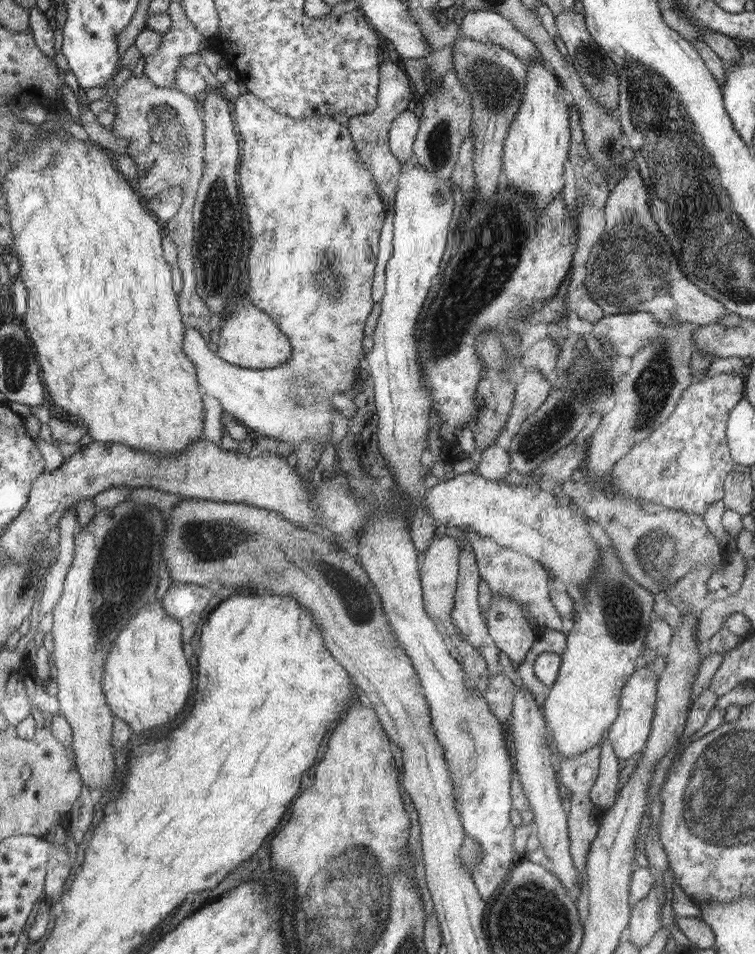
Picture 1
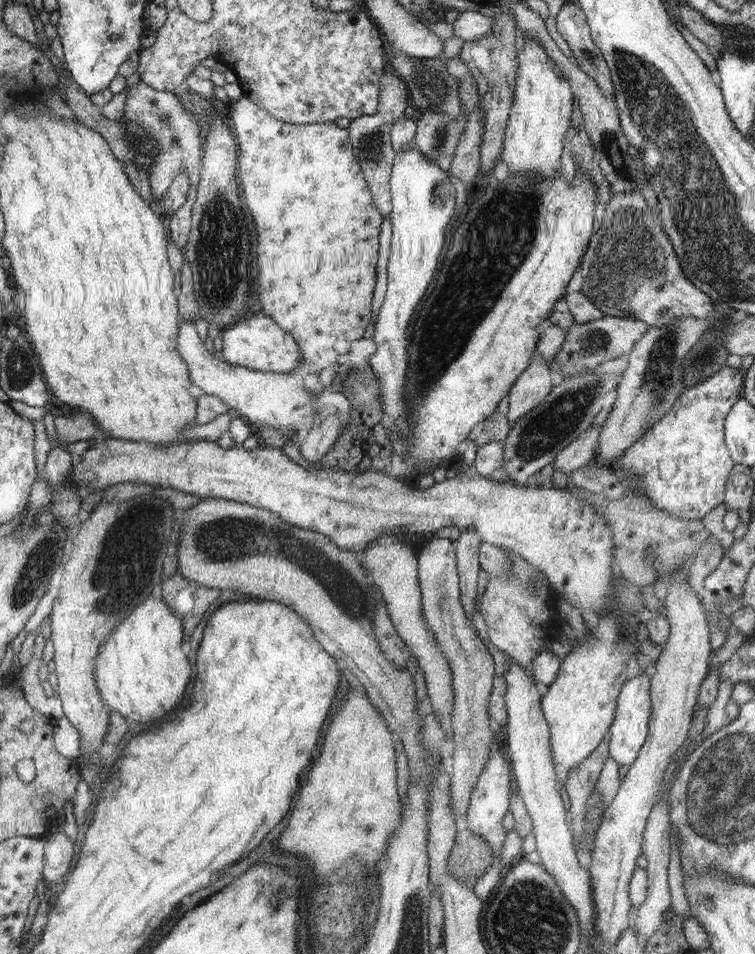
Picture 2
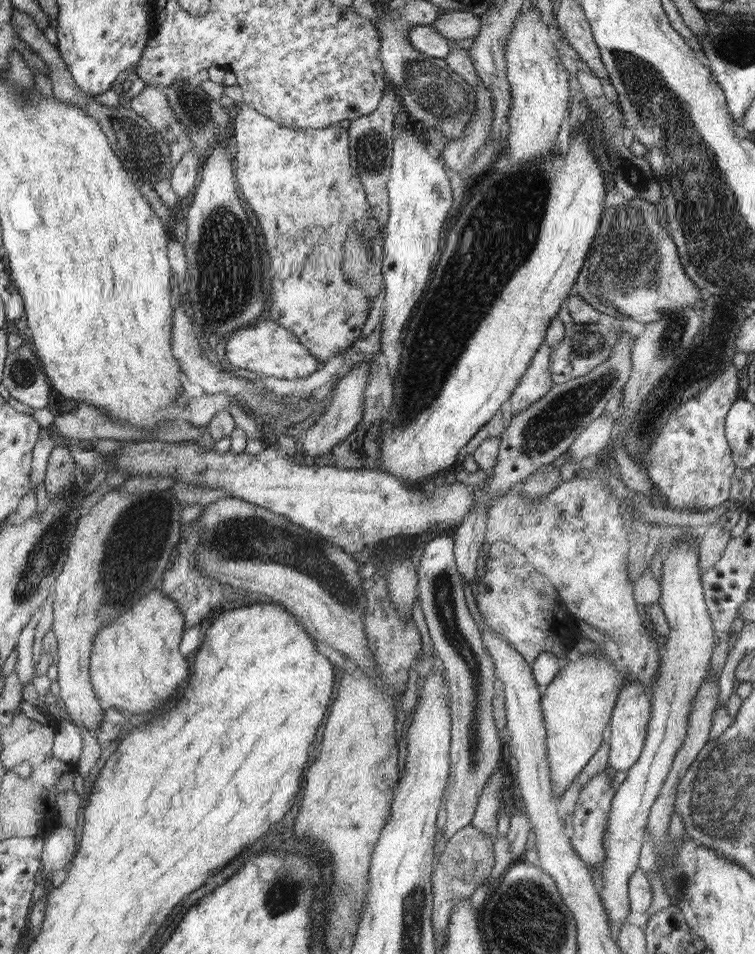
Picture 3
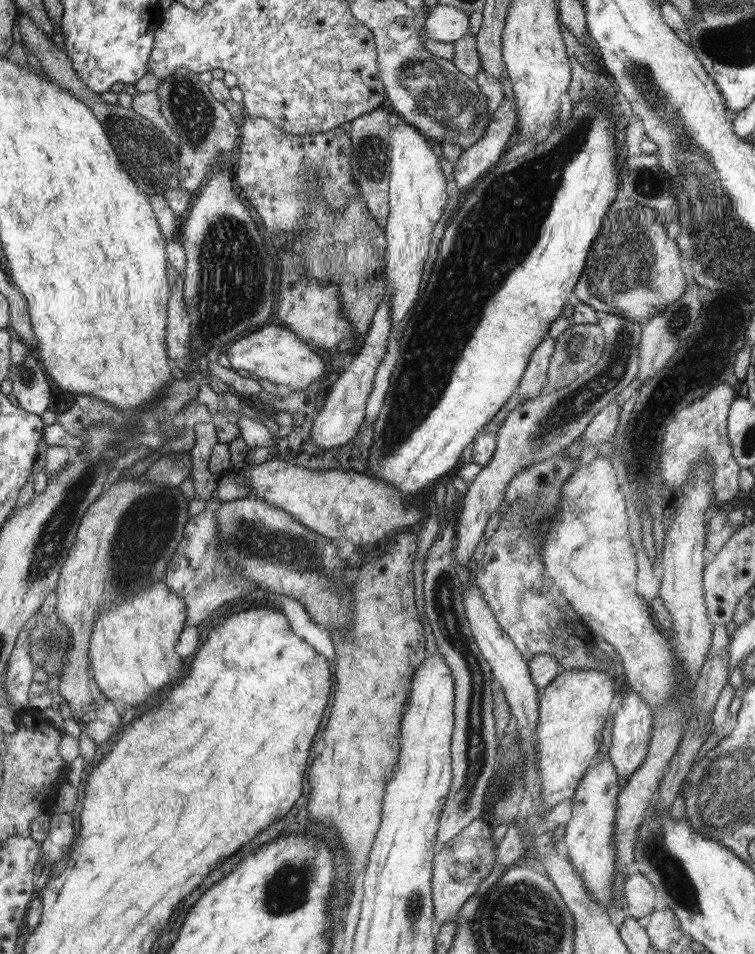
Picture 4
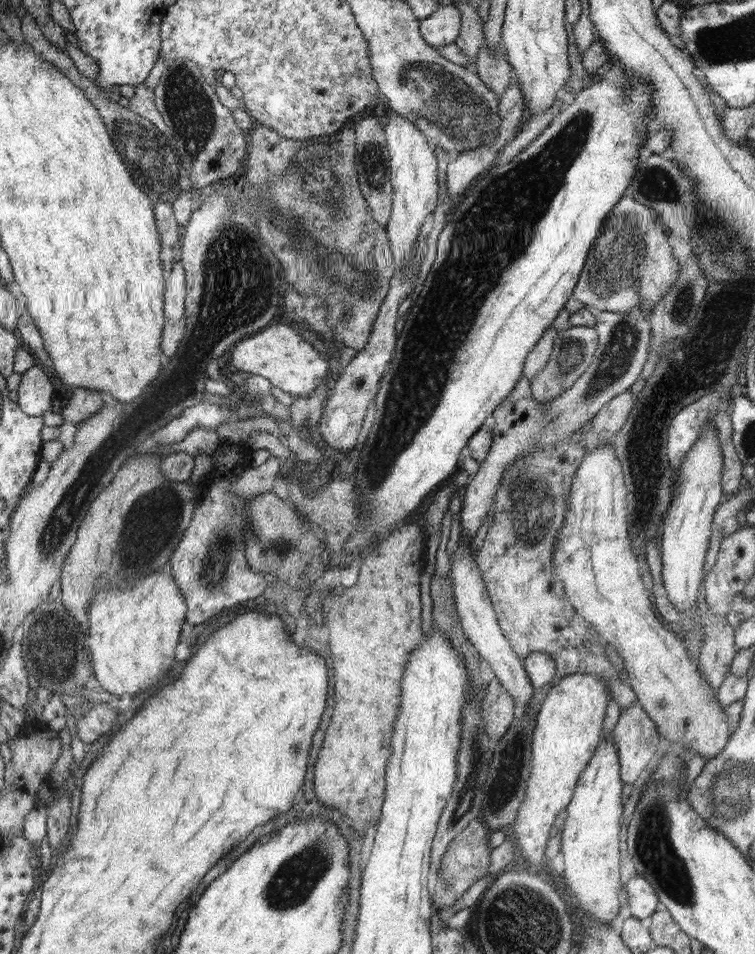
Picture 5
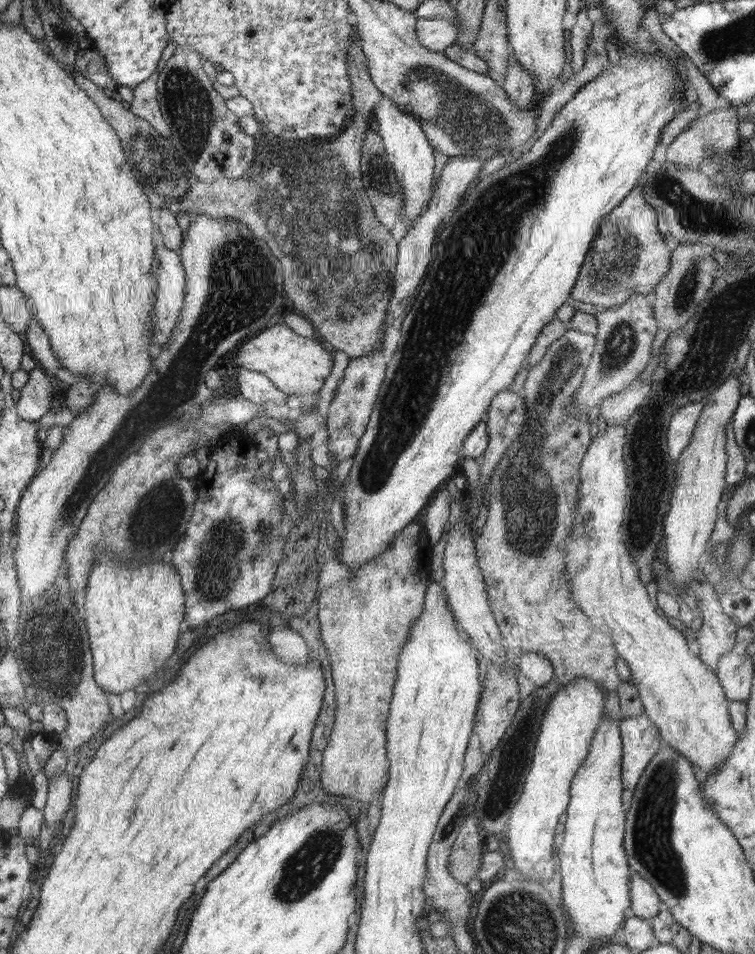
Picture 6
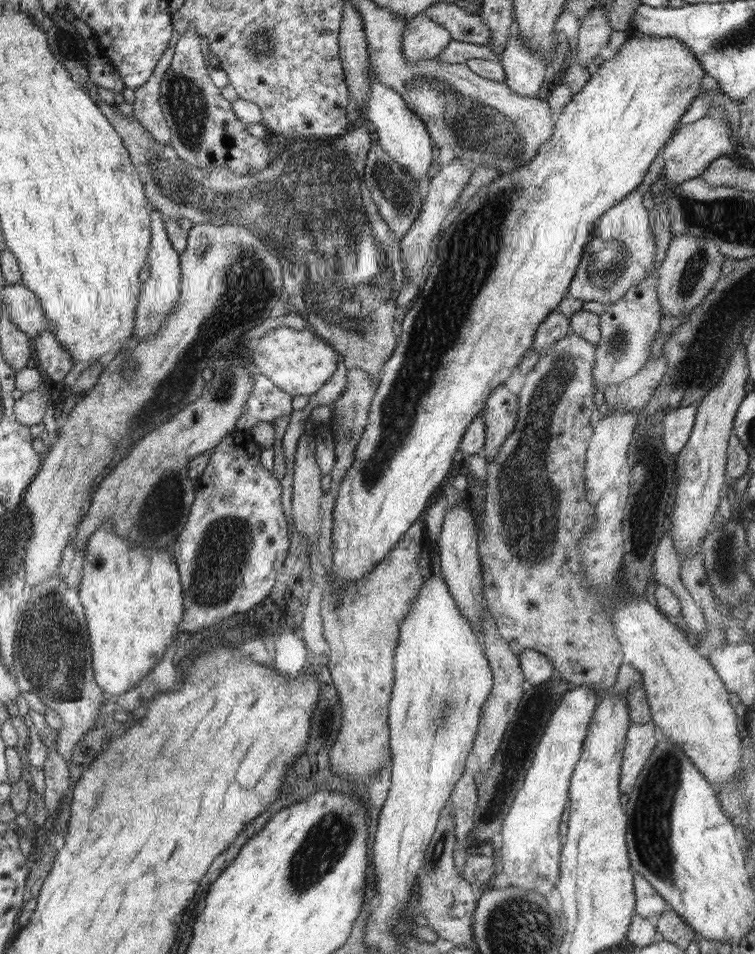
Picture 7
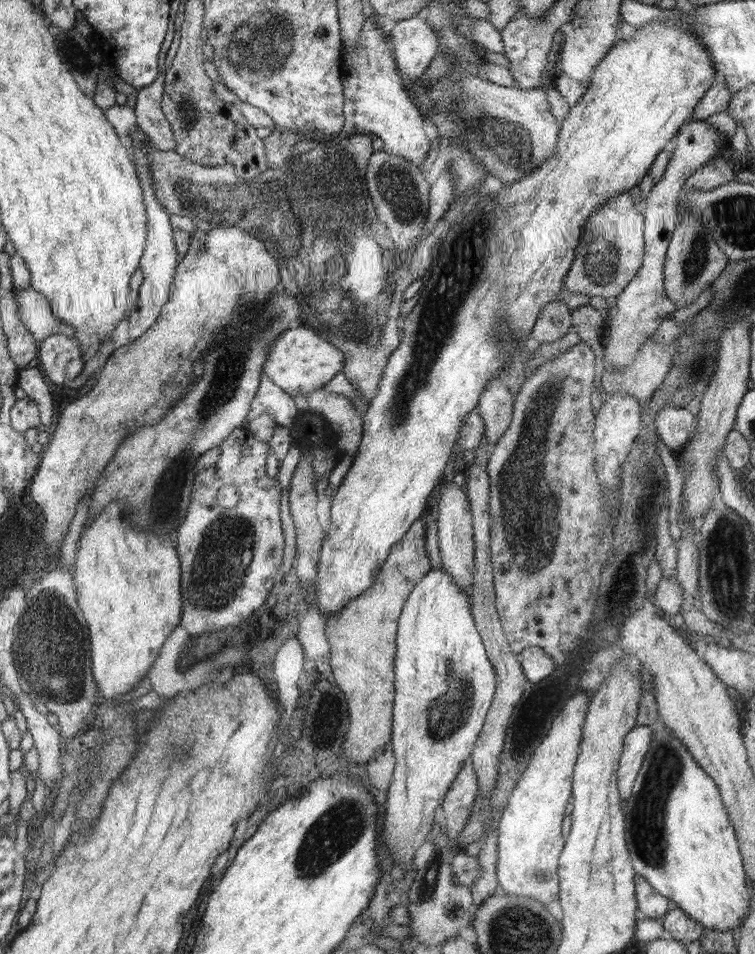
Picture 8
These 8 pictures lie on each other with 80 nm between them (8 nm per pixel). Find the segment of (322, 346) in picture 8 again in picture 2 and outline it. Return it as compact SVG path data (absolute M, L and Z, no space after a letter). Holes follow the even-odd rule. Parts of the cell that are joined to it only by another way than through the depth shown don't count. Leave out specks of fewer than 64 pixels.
M250 312L248 316L242 316L232 327L221 331L222 354L226 362L246 367L262 373L288 374L296 371L301 366L301 349L292 333L262 312Z

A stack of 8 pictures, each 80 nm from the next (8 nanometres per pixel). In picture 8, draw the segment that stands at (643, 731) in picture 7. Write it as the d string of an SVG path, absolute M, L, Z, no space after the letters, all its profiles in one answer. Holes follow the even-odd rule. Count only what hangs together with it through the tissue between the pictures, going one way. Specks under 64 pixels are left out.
M638 724L625 736L625 745L619 758L618 773L616 773L622 800L632 794L633 784L640 773L652 737L652 727Z

